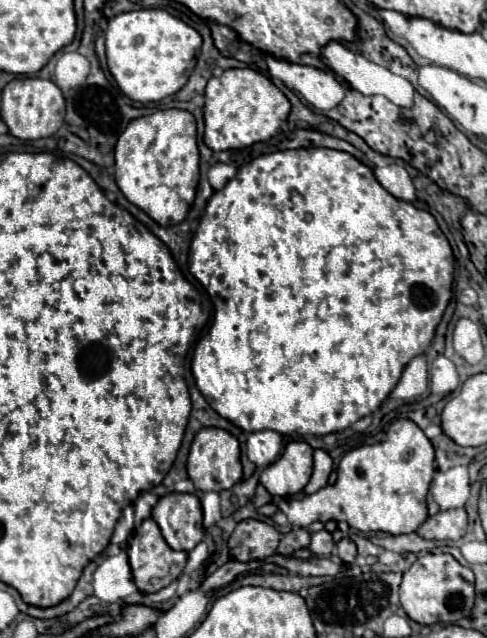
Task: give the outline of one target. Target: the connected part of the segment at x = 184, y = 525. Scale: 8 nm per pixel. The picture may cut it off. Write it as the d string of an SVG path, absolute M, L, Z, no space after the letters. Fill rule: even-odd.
M168 493L160 497L152 509L152 519L174 551L190 551L202 541L202 507L192 493Z

